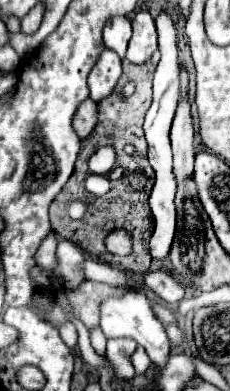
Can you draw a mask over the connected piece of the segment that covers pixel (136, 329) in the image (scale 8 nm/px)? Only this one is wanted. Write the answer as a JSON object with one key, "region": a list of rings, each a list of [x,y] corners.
{"region":[[[126,289],[122,295],[118,297],[108,297],[102,303],[100,309],[100,327],[106,333],[106,337],[132,337],[138,345],[144,347],[144,351],[148,353],[150,361],[154,363],[156,369],[160,369],[162,365],[166,365],[172,347],[170,347],[170,339],[166,335],[164,325],[154,317],[152,313],[152,305],[150,299],[146,297],[144,291],[134,291],[134,289]]]}

